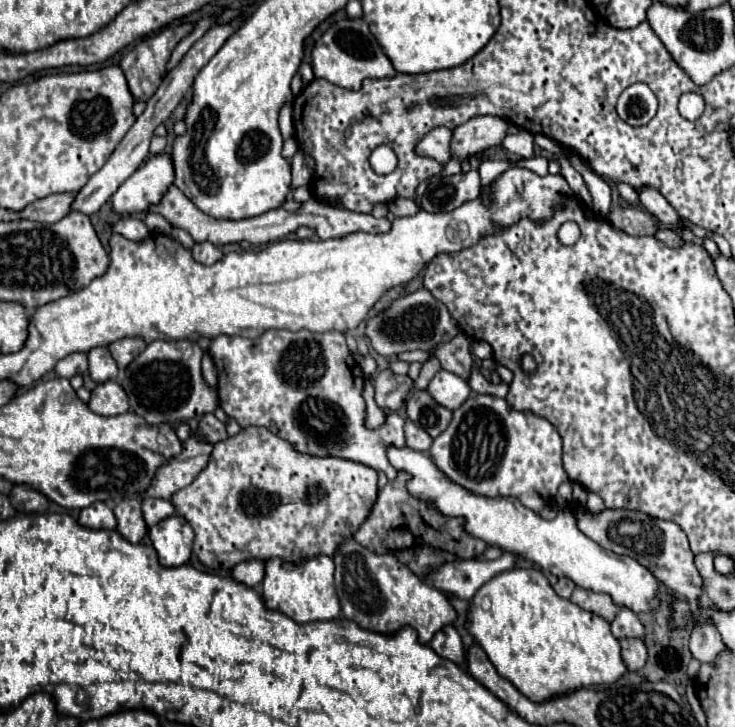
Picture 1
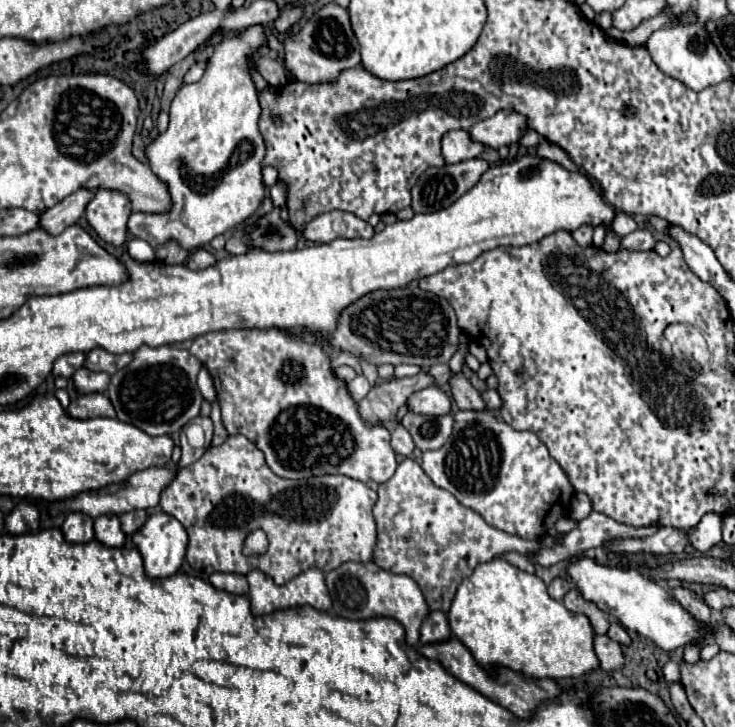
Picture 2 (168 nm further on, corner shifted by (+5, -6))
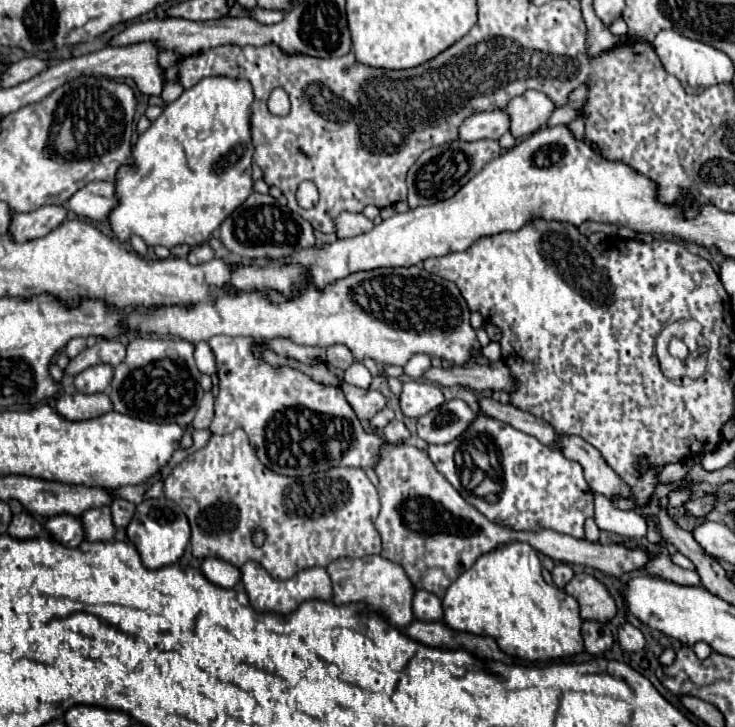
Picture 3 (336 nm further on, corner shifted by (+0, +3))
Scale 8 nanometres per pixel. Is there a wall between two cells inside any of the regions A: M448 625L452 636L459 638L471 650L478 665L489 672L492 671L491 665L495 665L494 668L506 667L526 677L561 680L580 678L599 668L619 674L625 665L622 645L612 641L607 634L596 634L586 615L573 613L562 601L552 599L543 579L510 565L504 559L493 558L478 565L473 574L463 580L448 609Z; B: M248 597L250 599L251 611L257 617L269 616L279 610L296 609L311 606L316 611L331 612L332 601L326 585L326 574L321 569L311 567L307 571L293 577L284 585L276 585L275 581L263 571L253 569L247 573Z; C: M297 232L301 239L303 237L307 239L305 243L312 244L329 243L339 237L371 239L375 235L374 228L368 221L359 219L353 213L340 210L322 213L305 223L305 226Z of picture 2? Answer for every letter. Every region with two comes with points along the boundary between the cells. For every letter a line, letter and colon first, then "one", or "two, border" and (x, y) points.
A: two, border (596, 634), (593, 640), (593, 648), (600, 667)
B: one
C: one

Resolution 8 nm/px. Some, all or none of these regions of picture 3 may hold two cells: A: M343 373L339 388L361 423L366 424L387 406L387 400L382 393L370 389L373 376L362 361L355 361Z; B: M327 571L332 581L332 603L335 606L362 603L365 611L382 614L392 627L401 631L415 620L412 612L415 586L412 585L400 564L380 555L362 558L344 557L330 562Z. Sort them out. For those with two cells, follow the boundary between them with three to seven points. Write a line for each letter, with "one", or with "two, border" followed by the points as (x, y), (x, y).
A: two, border (343, 381), (363, 389), (369, 389)
B: one

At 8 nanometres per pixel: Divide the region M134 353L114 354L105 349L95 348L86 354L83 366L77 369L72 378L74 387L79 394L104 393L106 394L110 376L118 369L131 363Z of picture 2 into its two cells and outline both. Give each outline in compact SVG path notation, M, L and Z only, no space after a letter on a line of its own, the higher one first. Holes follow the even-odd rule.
M95 348L86 354L84 368L92 372L105 372L113 376L118 369L131 363L134 353L114 354L105 351L105 349Z
M84 366L75 371L72 378L74 387L79 394L86 393L104 393L106 394L109 383L111 382L110 376L105 372L92 372Z

